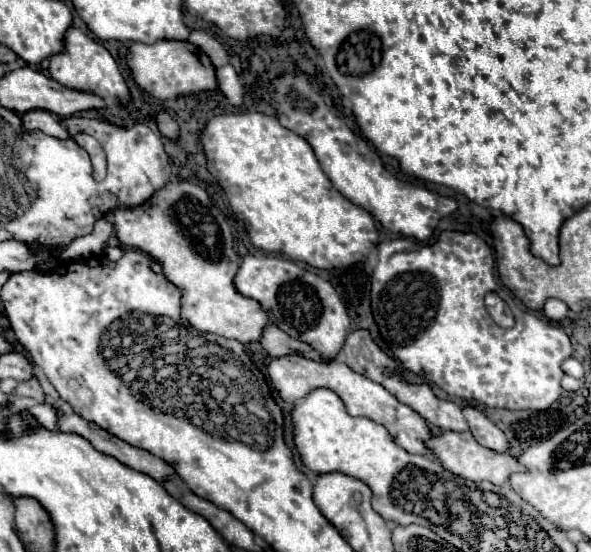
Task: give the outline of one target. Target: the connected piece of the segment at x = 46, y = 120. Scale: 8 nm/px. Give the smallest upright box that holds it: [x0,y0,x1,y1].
[21,109,69,139]

